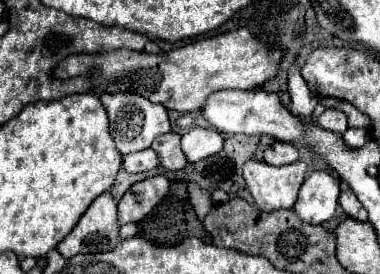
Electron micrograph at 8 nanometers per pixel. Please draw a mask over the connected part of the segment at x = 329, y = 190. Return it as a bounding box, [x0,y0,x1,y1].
[294,170,340,224]

